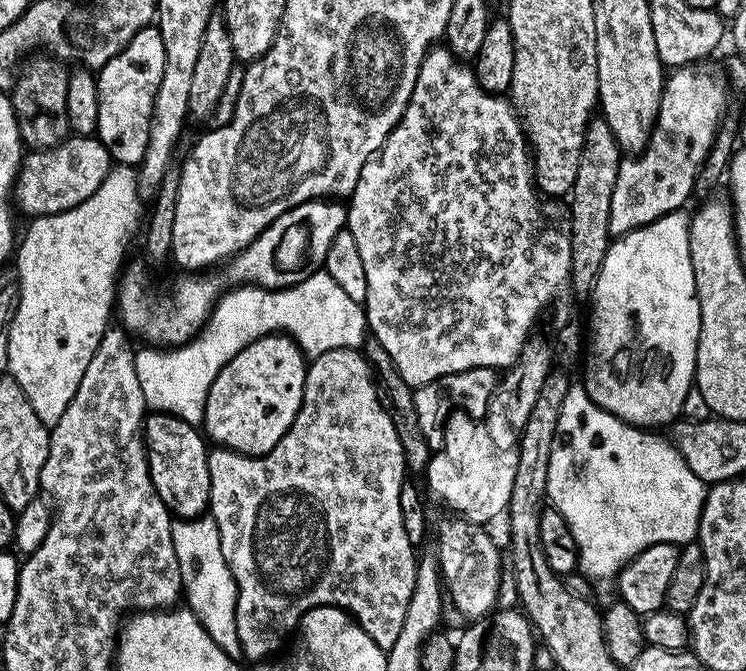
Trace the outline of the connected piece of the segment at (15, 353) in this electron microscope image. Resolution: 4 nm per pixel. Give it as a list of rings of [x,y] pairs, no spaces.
[[[116,164],[113,168],[106,174],[106,182],[102,182],[102,186],[98,186],[98,190],[94,190],[94,194],[90,194],[90,198],[86,198],[86,202],[78,202],[78,206],[74,206],[70,210],[66,210],[65,212],[59,212],[58,214],[54,214],[53,216],[37,216],[35,219],[31,221],[32,224],[28,229],[23,229],[22,235],[18,240],[18,247],[14,252],[14,265],[16,264],[16,268],[20,271],[20,280],[18,279],[18,295],[20,301],[18,302],[18,310],[14,314],[14,318],[12,319],[12,325],[10,326],[10,330],[8,331],[8,341],[10,342],[10,354],[8,355],[8,372],[12,377],[18,382],[18,386],[22,386],[22,390],[26,390],[26,398],[30,398],[30,406],[34,406],[35,412],[38,413],[38,418],[42,418],[42,422],[49,426],[56,424],[58,422],[58,418],[62,418],[62,414],[66,414],[66,406],[70,406],[70,398],[74,398],[74,394],[78,394],[78,386],[82,382],[82,374],[86,374],[86,366],[90,363],[90,358],[94,358],[94,350],[98,350],[98,342],[102,340],[102,334],[106,329],[110,327],[110,320],[108,318],[113,317],[114,314],[114,301],[116,298],[116,293],[118,291],[118,277],[122,272],[122,264],[120,268],[120,262],[124,258],[124,247],[127,246],[130,238],[136,232],[136,227],[141,227],[142,218],[140,222],[140,196],[142,197],[142,189],[140,187],[140,181],[138,179],[138,172],[135,167],[129,166],[127,164]]]

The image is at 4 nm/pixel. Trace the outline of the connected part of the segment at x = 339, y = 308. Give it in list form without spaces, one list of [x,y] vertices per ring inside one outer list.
[[[318,271],[305,278],[302,282],[291,284],[289,288],[258,288],[254,284],[232,286],[227,289],[212,307],[203,328],[192,339],[175,346],[144,346],[136,354],[138,382],[142,386],[145,405],[152,412],[165,412],[171,416],[182,418],[182,422],[203,425],[206,398],[210,394],[210,386],[214,378],[250,342],[263,336],[283,334],[291,336],[292,341],[303,350],[305,357],[315,358],[330,350],[343,348],[359,349],[366,339],[368,318],[361,304],[354,302],[338,287],[338,282],[330,278],[326,271]]]

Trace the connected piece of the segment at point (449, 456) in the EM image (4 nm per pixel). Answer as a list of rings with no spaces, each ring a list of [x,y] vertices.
[[[456,418],[444,429],[444,447],[433,451],[424,471],[429,492],[452,510],[472,523],[485,525],[503,515],[508,508],[516,475],[517,458],[502,460],[505,449],[496,447],[490,434],[484,430],[476,436],[477,421]]]

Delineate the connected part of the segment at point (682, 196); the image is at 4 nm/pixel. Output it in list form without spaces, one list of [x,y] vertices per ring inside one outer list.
[[[712,62],[685,64],[665,79],[656,125],[652,127],[648,145],[643,152],[631,158],[621,159],[618,182],[614,182],[614,198],[610,198],[610,230],[613,237],[625,236],[628,232],[638,230],[666,214],[681,211],[685,207],[683,204],[687,202],[688,195],[693,195],[700,168],[712,149],[716,131],[725,119],[724,111],[728,108],[728,92],[730,93],[725,73],[721,69],[719,72],[714,65],[708,63]]]

